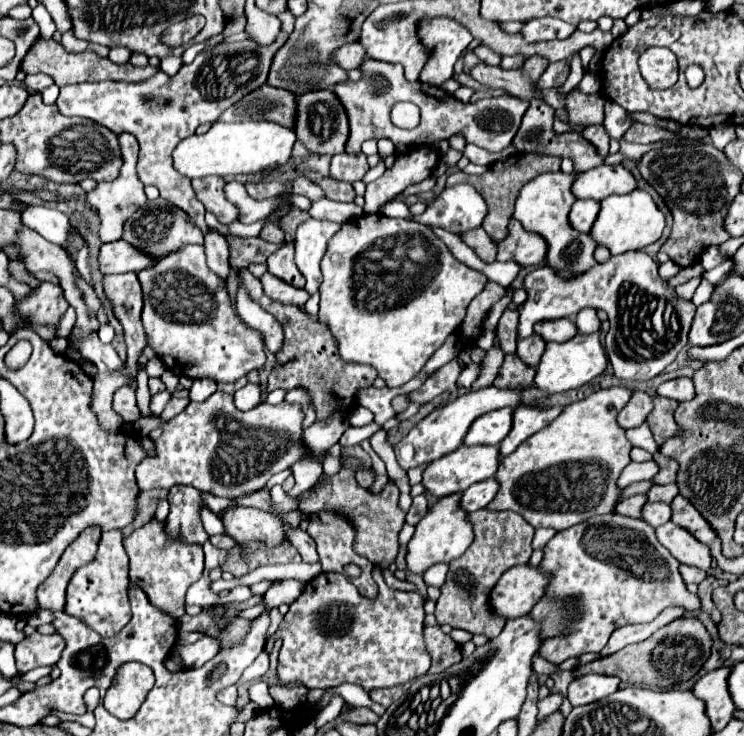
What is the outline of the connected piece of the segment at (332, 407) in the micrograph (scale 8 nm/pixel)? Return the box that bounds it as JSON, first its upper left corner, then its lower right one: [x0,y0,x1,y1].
[241,268,377,420]

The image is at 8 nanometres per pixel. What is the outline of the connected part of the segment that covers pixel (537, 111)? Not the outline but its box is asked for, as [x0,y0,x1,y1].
[513,98,605,172]

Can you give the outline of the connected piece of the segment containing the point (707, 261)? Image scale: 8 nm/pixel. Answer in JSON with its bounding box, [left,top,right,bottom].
[701,246,725,270]

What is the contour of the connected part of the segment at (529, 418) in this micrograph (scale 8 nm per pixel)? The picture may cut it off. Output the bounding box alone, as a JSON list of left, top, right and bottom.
[499,406,563,456]

